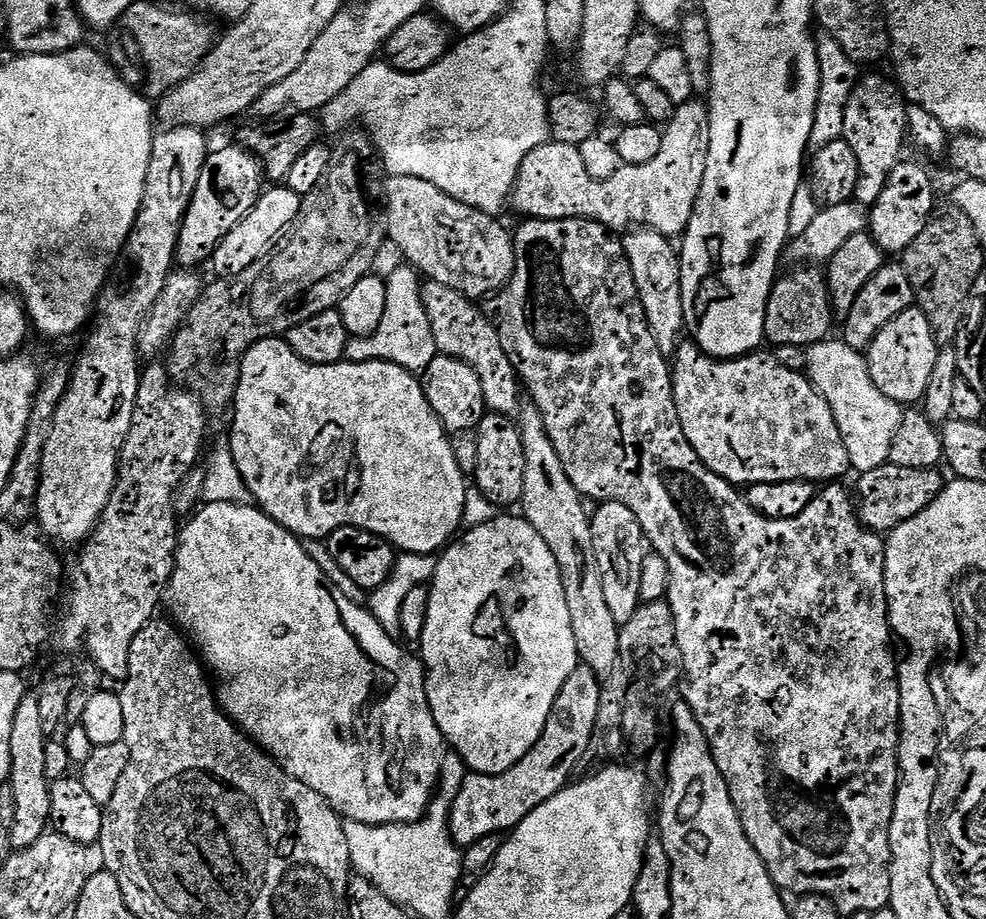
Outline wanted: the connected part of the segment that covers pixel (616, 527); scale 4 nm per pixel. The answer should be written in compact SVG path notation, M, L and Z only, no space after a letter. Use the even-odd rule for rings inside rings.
M603 502L590 517L594 534L594 554L602 574L602 590L614 622L623 626L634 618L642 603L642 562L646 555L646 537L634 510L622 502Z

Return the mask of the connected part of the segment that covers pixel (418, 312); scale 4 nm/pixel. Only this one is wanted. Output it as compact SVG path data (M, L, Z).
M403 267L394 269L390 274L387 273L386 314L382 314L378 330L374 330L374 334L369 336L353 336L349 339L344 355L351 363L385 360L402 366L410 373L420 374L438 355L434 334L430 330L430 318L422 302L422 277L415 268Z

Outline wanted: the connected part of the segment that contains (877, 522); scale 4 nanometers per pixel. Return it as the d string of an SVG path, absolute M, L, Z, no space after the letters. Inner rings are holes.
M886 463L876 470L858 476L854 496L858 501L858 515L866 528L887 534L902 522L910 522L914 514L922 514L938 494L942 494L946 477L936 468L915 468L914 466L894 466Z

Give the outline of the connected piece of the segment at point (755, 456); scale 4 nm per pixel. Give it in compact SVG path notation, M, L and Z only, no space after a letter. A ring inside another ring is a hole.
M694 342L681 343L676 350L676 355L671 361L672 370L672 393L674 402L678 406L678 418L682 422L682 430L694 446L698 458L714 474L728 481L733 486L747 486L750 484L761 484L762 482L794 482L795 480L806 480L809 482L836 482L851 469L850 455L847 454L847 446L843 441L842 434L839 433L838 424L834 420L834 414L831 413L831 407L826 400L811 384L804 372L795 372L786 370L775 358L775 355L760 356L761 354L749 354L741 356L734 360L717 360L708 356Z

